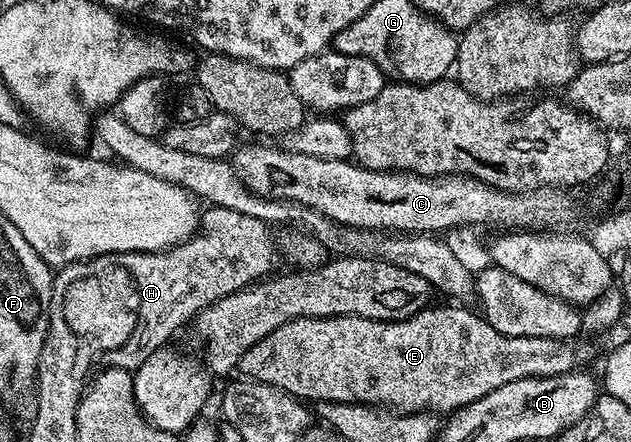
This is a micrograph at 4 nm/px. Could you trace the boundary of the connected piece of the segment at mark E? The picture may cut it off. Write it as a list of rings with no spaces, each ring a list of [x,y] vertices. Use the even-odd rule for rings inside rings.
[[[460,304],[444,305],[448,306],[442,307],[441,310],[425,308],[419,314],[401,322],[379,322],[373,318],[363,318],[353,314],[334,316],[333,318],[299,318],[298,320],[290,320],[286,324],[282,324],[282,328],[274,328],[274,332],[270,332],[270,336],[258,340],[254,344],[254,348],[247,350],[242,356],[238,370],[239,373],[244,373],[241,375],[245,379],[253,382],[265,382],[274,388],[285,390],[287,394],[292,394],[295,398],[307,400],[312,404],[317,402],[362,402],[366,406],[379,406],[393,412],[441,412],[440,410],[451,412],[462,409],[463,406],[470,404],[474,400],[482,400],[482,396],[494,392],[494,388],[502,388],[502,384],[510,384],[514,380],[549,378],[559,374],[568,374],[572,370],[577,369],[581,364],[584,364],[580,362],[588,362],[596,354],[595,348],[588,342],[580,342],[581,339],[579,337],[506,336],[495,330],[479,313],[471,314],[470,311],[463,310],[460,307],[463,305]]]

